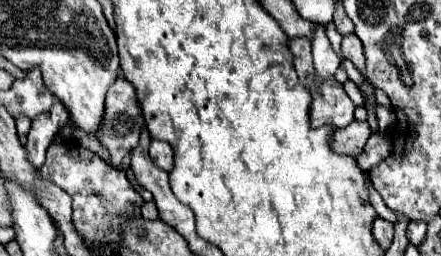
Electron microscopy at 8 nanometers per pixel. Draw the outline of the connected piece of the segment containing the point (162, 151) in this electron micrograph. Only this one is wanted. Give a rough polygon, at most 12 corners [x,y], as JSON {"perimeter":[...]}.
{"perimeter":[[152,139],[150,157],[164,171],[174,165],[170,143]]}

